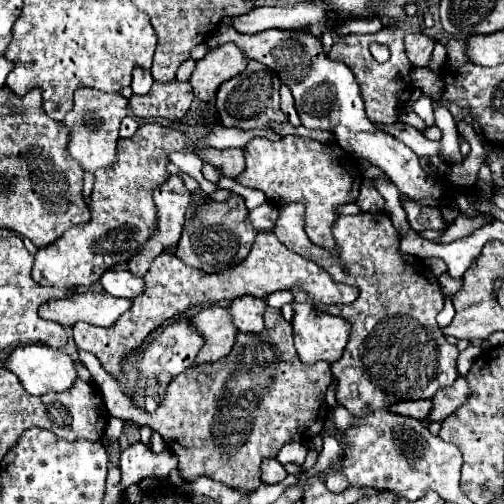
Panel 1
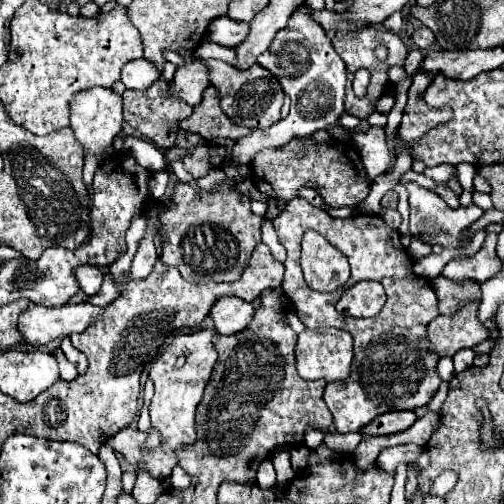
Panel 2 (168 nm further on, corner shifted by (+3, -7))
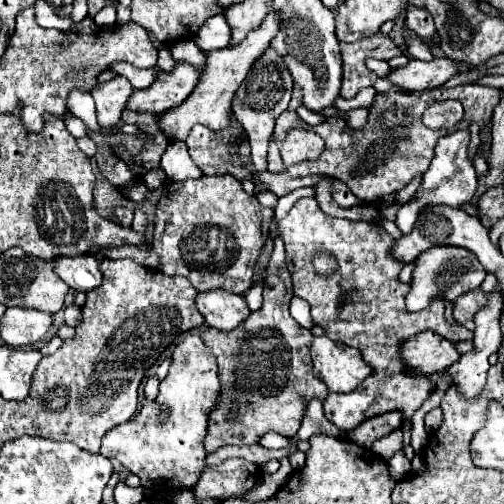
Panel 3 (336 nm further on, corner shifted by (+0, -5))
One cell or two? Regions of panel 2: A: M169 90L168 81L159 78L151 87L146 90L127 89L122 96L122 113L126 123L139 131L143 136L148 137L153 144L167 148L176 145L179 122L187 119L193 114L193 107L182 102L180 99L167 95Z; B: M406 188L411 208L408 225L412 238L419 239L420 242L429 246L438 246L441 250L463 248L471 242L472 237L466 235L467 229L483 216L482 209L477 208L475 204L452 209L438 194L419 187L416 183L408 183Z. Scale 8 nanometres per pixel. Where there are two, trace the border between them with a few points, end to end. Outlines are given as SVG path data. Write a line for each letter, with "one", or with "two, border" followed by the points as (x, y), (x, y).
A: one
B: one

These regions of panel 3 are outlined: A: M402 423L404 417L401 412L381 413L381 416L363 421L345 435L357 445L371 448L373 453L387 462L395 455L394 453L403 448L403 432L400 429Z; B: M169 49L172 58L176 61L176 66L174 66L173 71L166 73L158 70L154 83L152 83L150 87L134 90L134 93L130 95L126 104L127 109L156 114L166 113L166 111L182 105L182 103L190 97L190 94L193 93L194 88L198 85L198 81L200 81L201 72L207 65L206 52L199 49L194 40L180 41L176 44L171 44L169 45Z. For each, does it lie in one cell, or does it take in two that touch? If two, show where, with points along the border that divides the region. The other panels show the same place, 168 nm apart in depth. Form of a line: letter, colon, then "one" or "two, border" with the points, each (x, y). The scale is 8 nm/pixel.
A: two, border (399, 429), (397, 428), (378, 438), (371, 447)
B: two, border (176, 63), (188, 62), (201, 71)

